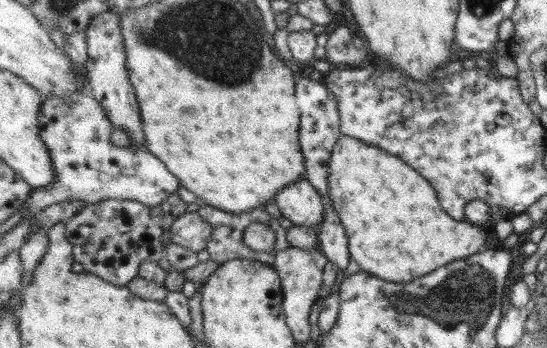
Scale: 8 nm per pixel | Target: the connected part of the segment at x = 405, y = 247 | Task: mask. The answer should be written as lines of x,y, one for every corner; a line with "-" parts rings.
345,134
338,137
330,153
328,185
332,209
340,218
350,240
348,246
352,260
356,260
364,272
386,278
386,281
410,282
444,264
466,258
486,248
488,231
485,227
466,220
454,220
450,215
444,214
436,200
436,192
426,182
426,178
406,166
397,156
360,139

